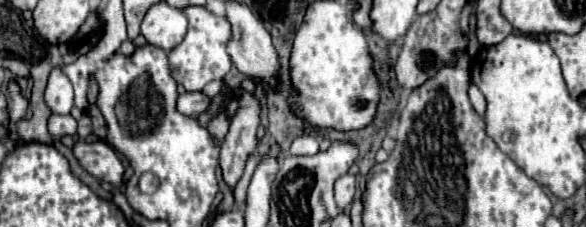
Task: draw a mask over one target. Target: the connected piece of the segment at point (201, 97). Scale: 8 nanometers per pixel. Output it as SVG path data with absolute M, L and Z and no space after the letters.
M186 92L182 96L178 96L178 112L186 114L186 116L198 116L202 112L208 110L210 106L210 98L204 92Z

